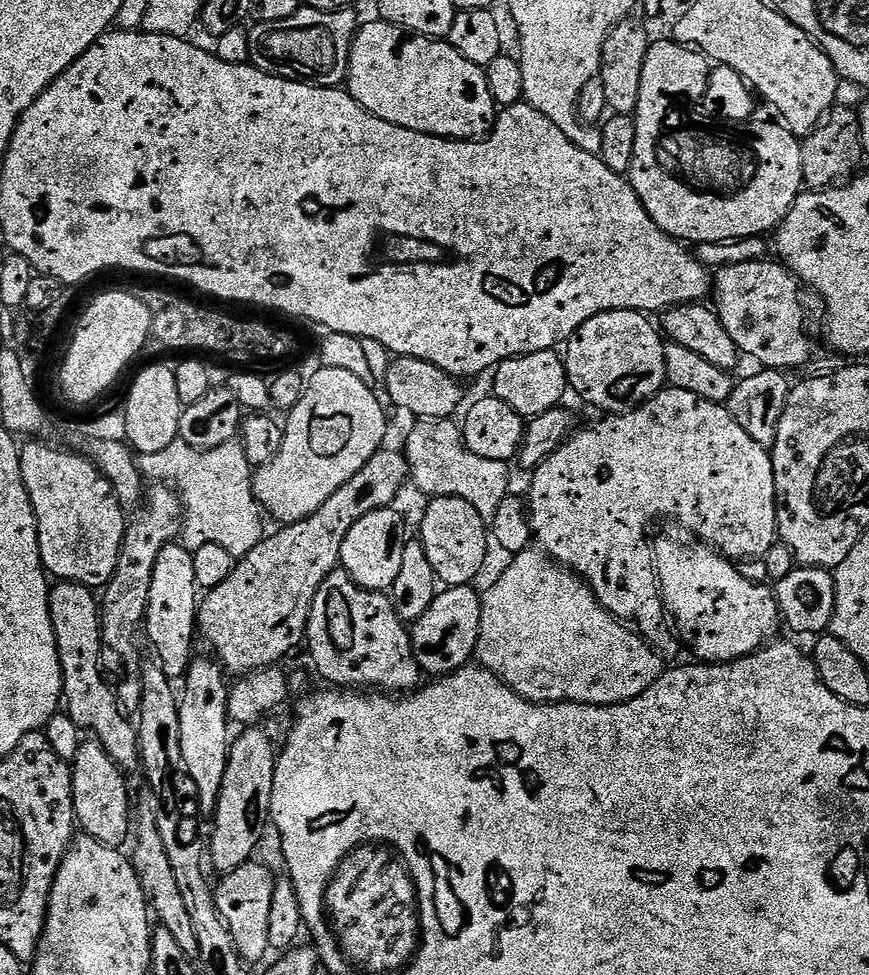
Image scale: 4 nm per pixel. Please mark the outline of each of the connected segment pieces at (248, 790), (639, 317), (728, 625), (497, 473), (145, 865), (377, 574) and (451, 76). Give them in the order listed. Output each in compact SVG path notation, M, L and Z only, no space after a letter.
M248 726L243 729L244 732L240 737L233 739L231 741L229 750L228 750L228 765L224 771L224 777L220 783L219 793L214 801L214 807L216 807L216 829L212 832L212 848L210 844L210 864L217 868L217 873L223 874L226 872L232 872L238 866L249 863L253 859L252 856L256 852L256 847L260 844L260 839L264 836L264 831L267 828L270 828L270 817L272 814L272 791L274 790L274 774L276 773L276 762L278 759L278 748L277 745L272 745L272 740L268 737L268 732L264 729L264 726Z
M623 308L622 310L613 310L613 312L603 312L594 318L590 318L576 331L573 336L566 341L566 349L563 353L564 365L568 371L568 386L573 393L577 392L586 403L592 408L601 408L604 414L623 414L633 412L635 408L639 408L641 404L645 404L651 396L657 396L663 392L666 387L666 354L664 353L665 341L662 339L661 333L651 324L649 317L642 312L631 312Z
M660 540L654 544L656 574L660 577L660 595L667 615L676 623L680 636L692 647L697 661L705 664L728 664L759 652L782 628L779 602L775 591L764 584L755 584L739 572L737 565L727 556L721 556L715 548L703 543L679 544L676 540Z
M451 419L415 423L417 425L409 432L404 446L409 471L416 474L432 469L432 480L422 480L418 484L427 497L458 496L470 502L485 522L490 522L511 493L511 467L507 461L479 458L465 447L463 429L454 423Z
M151 807L137 811L134 816L134 844L136 849L130 852L132 865L136 867L136 873L140 879L140 885L144 896L148 900L148 906L153 917L156 916L159 927L170 930L170 935L177 940L178 946L186 950L190 957L198 957L198 937L194 934L194 925L190 919L190 913L186 911L186 905L182 893L178 891L178 882L174 879L174 869L170 866L170 858L166 854L166 846L162 846L162 834L158 834L158 822L154 818Z
M395 507L374 510L366 518L358 518L342 542L342 554L339 567L360 588L368 592L387 593L398 582L398 573L402 567L402 550L406 550L410 539L408 528L404 525L404 516L396 512Z
M379 18L359 25L350 50L346 90L363 108L370 110L370 114L394 126L431 136L444 136L447 140L483 138L491 132L498 115L498 105L490 94L485 69L462 58L462 54L443 39L413 36Z

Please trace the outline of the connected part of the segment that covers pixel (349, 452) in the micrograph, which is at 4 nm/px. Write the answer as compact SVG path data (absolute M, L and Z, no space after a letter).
M323 366L317 369L313 376L307 377L298 406L294 406L283 421L284 437L278 458L264 468L255 469L252 481L257 504L269 517L272 515L274 519L281 520L279 523L284 526L297 524L299 520L315 514L334 493L346 486L346 482L350 482L350 478L354 478L354 474L358 474L358 470L362 470L362 466L366 466L366 462L370 462L370 458L374 458L376 452L385 447L388 420L384 417L379 398L371 392L373 389L347 370Z

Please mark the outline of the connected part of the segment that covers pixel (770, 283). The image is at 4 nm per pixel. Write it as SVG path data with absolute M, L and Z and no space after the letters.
M772 258L740 262L738 266L726 266L715 269L714 272L714 307L722 326L726 326L726 334L734 341L734 346L745 357L757 360L761 369L774 368L789 370L800 368L812 360L812 351L816 348L816 340L812 335L816 332L816 319L822 316L822 301L815 292L801 284L783 263Z

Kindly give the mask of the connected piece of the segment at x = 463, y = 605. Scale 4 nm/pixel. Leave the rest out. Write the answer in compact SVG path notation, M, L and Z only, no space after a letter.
M467 584L437 591L434 602L430 602L430 610L426 610L426 614L422 614L410 628L414 658L421 673L428 675L429 672L432 678L449 676L475 657L482 622L481 599L481 593Z

